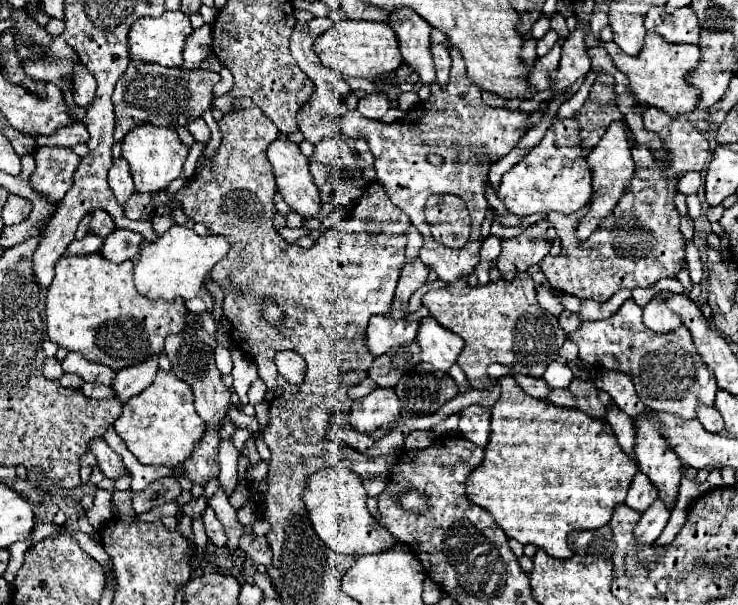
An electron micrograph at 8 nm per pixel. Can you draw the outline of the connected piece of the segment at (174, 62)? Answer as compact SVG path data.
M164 11L162 17L152 19L152 17L142 17L136 19L130 27L130 57L140 59L146 63L158 63L164 67L178 67L182 63L182 51L188 35L192 35L192 25L188 15L182 11Z

